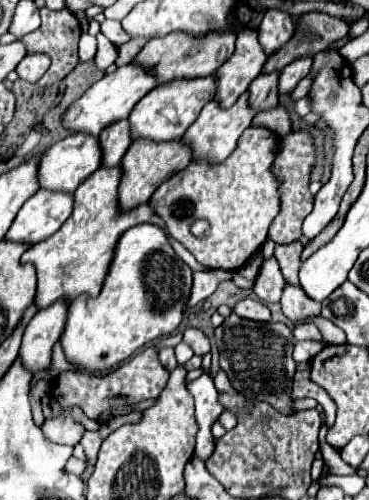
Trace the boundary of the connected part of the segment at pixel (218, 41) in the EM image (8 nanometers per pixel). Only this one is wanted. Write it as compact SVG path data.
M211 30L205 38L193 38L185 32L171 32L163 38L153 38L145 44L145 48L137 54L137 58L133 60L133 64L153 70L159 84L171 82L175 78L199 78L199 76L209 76L213 72L217 72L219 66L223 66L223 62L227 62L227 58L231 58L233 50L235 50L235 38L237 32L235 30Z

